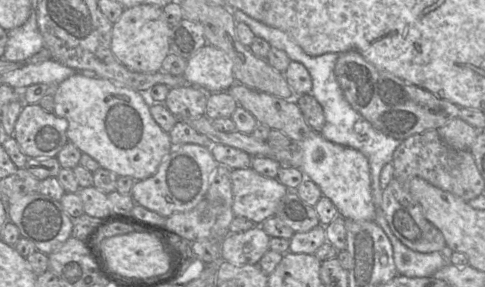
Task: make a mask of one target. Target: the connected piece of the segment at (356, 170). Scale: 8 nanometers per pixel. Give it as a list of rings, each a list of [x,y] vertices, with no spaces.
[[[311,132],[309,136],[300,142],[293,142],[298,145],[301,153],[301,167],[300,170],[305,175],[315,182],[320,188],[322,195],[329,198],[338,210],[339,216],[345,220],[354,221],[374,221],[375,206],[372,200],[371,193],[371,175],[368,159],[358,150],[337,143],[333,143],[320,133]]]

